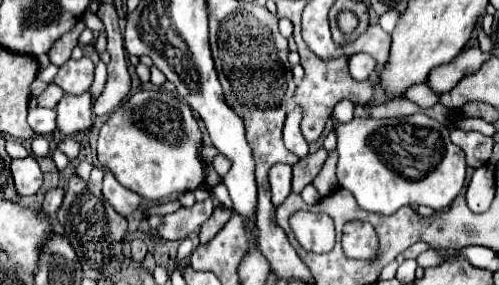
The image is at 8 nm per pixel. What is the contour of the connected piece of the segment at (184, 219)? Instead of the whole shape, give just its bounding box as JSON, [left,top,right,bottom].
[149,196,215,240]

